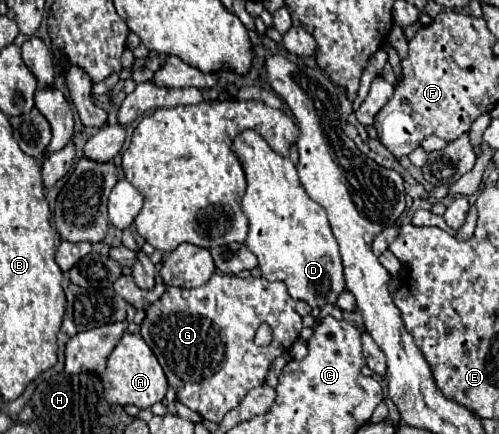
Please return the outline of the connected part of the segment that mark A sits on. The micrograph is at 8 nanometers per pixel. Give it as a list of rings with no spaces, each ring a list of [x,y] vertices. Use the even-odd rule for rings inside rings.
[[[125,333],[123,339],[117,343],[113,349],[107,369],[101,375],[103,389],[105,389],[105,399],[111,405],[135,405],[139,409],[151,409],[151,405],[163,401],[165,391],[167,391],[167,377],[155,357],[155,353],[149,349],[149,345],[131,333]]]

